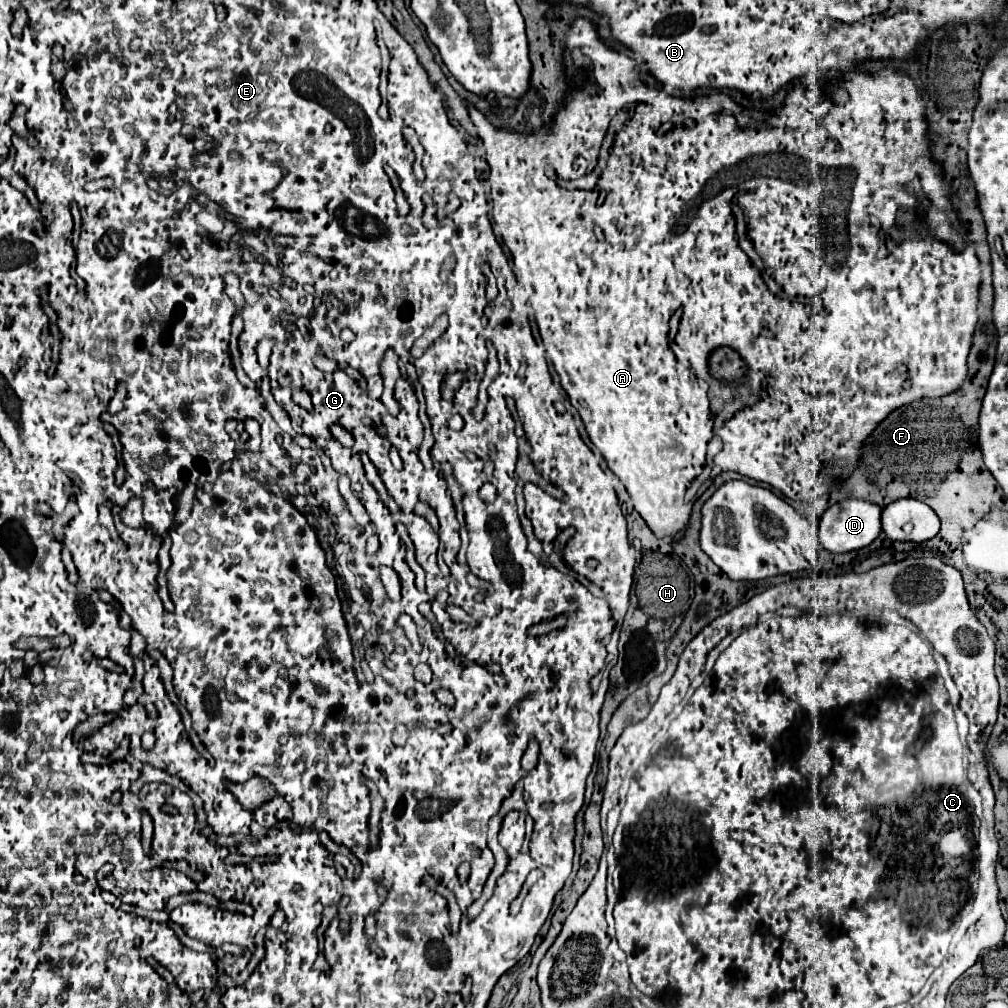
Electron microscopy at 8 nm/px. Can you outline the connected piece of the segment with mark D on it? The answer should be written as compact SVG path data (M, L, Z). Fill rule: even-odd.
M847 498L847 500L831 506L829 510L825 510L821 524L819 524L821 544L825 546L825 550L835 552L835 554L861 550L861 548L869 546L879 534L881 534L881 508L871 502L857 500L857 498Z

